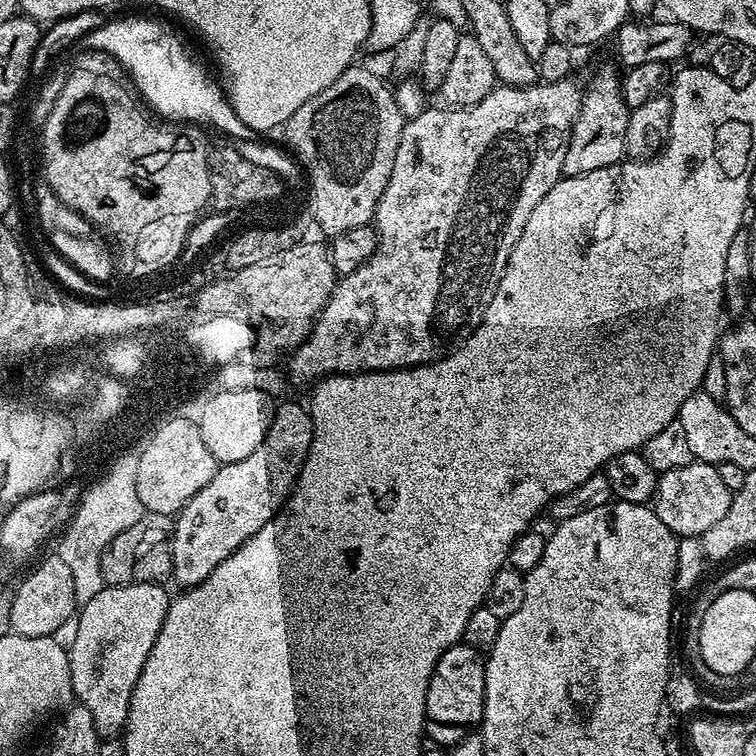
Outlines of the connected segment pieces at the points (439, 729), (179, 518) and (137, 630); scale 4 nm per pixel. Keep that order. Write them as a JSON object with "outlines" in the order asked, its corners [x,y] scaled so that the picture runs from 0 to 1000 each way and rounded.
{"outlines":[[[[612,849],[595,854],[585,865],[585,870],[579,870],[569,892],[561,940],[561,974],[571,978],[573,985],[601,987],[616,972],[615,966],[628,964],[634,959],[640,948],[642,877],[636,858],[623,857]]],[[[376,529],[364,536],[361,548],[360,548],[360,562],[357,563],[357,569],[352,569],[352,579],[347,579],[347,590],[341,590],[341,597],[347,598],[349,603],[347,603],[347,611],[339,611],[341,614],[341,653],[333,653],[333,661],[258,661],[257,659],[251,659],[251,664],[246,664],[246,669],[243,673],[235,679],[231,684],[233,694],[230,696],[230,701],[228,702],[228,761],[226,766],[229,769],[234,767],[238,771],[238,775],[253,775],[257,772],[265,771],[266,767],[272,766],[275,761],[280,757],[280,751],[283,749],[288,749],[288,743],[291,741],[296,741],[300,738],[302,731],[308,730],[310,728],[315,728],[315,722],[321,720],[324,714],[328,713],[329,709],[335,709],[337,704],[341,701],[347,701],[347,696],[352,696],[352,690],[357,690],[361,685],[364,685],[365,679],[370,676],[372,672],[376,671],[377,661],[381,660],[385,649],[386,642],[393,630],[397,627],[397,619],[402,615],[402,607],[405,606],[405,601],[410,595],[410,590],[413,589],[413,546],[409,544],[406,538],[402,540],[397,534],[390,534],[386,529]]],[[[173,772],[172,775],[156,775],[155,778],[139,775],[134,783],[124,786],[124,791],[119,791],[119,796],[114,796],[104,806],[103,817],[106,821],[101,825],[101,837],[95,841],[95,857],[90,862],[90,880],[93,881],[93,897],[95,898],[95,918],[103,927],[106,925],[106,937],[119,944],[123,959],[127,962],[128,970],[134,975],[148,974],[160,967],[163,952],[169,947],[169,931],[175,922],[175,914],[183,899],[183,892],[188,889],[188,881],[193,876],[193,865],[198,865],[198,860],[204,854],[204,844],[209,844],[212,832],[218,829],[222,817],[222,795],[224,784],[217,784],[218,779],[210,772]]]]}

